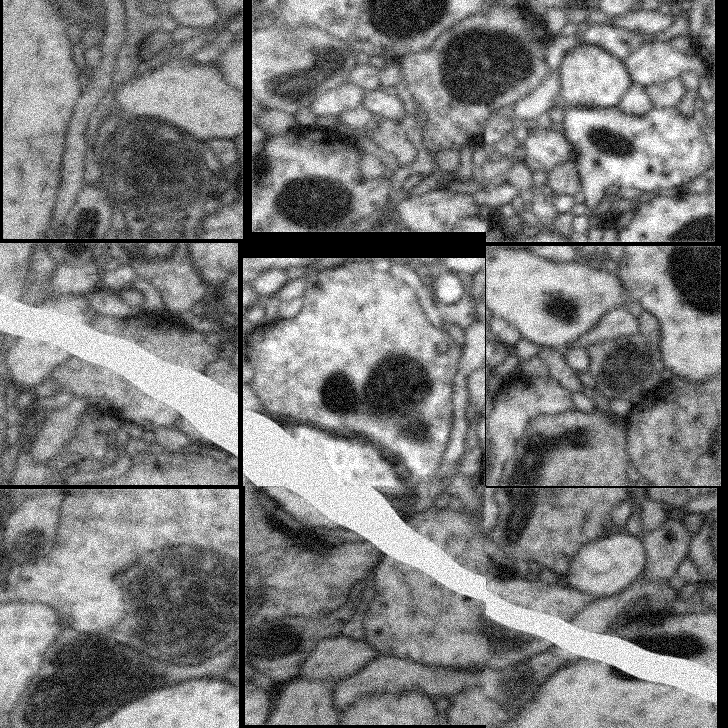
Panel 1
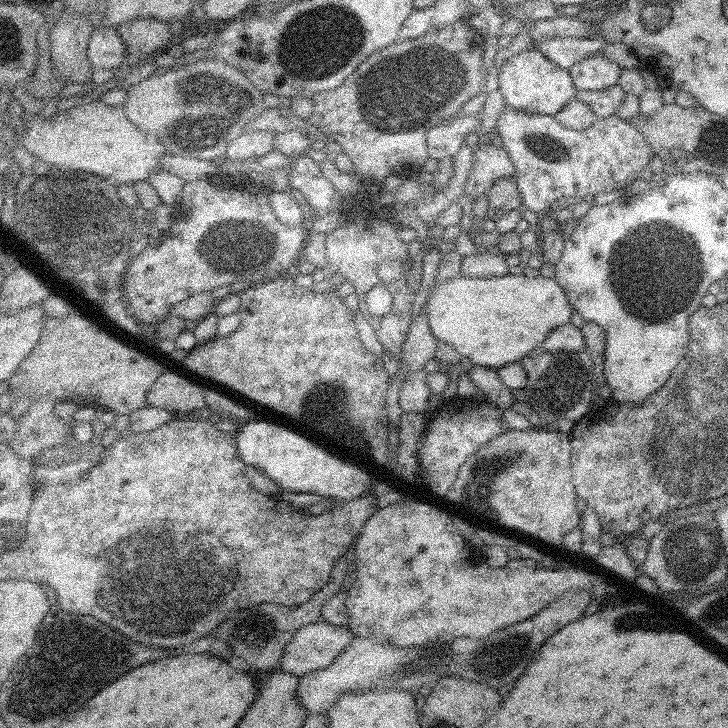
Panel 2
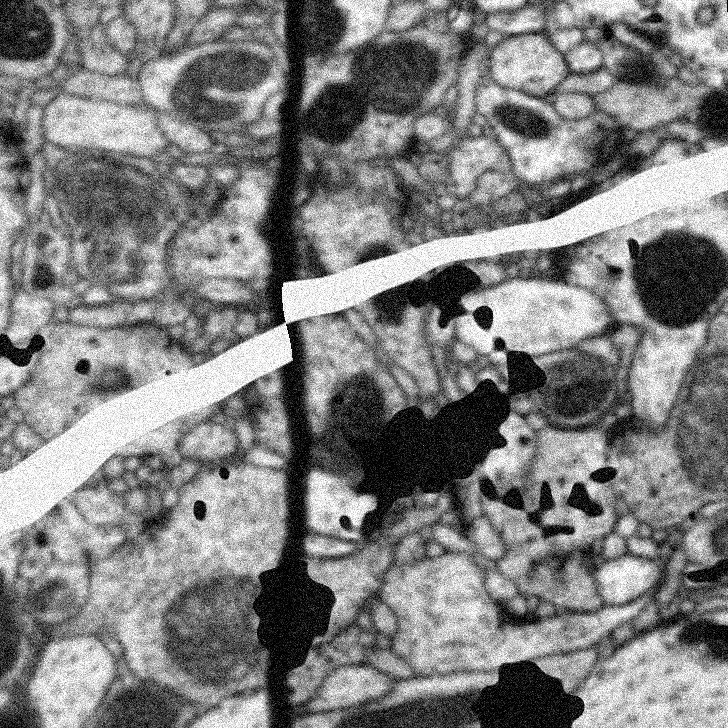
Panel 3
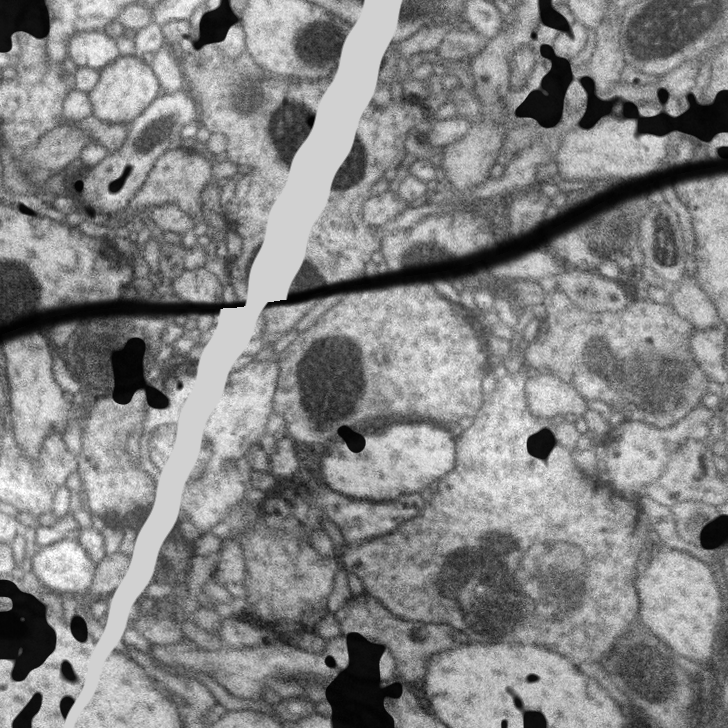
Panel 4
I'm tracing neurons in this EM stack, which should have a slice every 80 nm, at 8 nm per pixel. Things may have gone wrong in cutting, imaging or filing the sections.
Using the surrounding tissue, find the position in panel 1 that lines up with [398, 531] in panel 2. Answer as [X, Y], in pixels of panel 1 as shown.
[437, 534]

